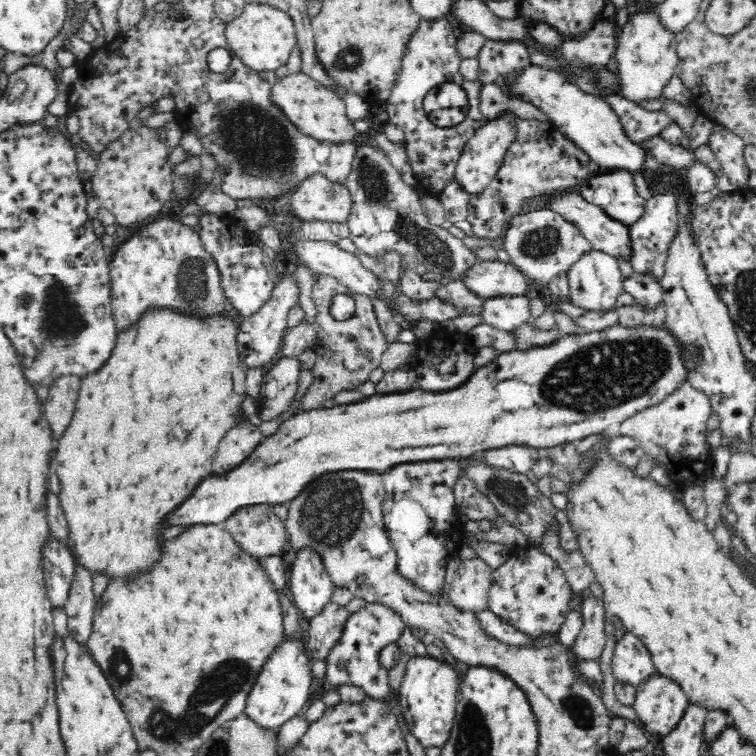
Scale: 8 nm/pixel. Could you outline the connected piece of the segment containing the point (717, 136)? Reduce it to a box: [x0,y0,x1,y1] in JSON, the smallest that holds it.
[707,123,750,188]

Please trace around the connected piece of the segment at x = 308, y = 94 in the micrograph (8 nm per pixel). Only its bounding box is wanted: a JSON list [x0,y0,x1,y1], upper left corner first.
[269,71,359,143]

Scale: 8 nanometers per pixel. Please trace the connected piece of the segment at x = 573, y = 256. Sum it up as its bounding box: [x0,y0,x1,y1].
[503,208,591,286]

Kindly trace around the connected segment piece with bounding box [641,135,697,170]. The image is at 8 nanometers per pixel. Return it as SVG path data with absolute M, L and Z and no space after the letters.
M659 135L641 143L645 152L650 152L658 161L659 166L672 166L675 169L691 168L696 162L696 154L687 143L683 142L680 145L673 145Z

